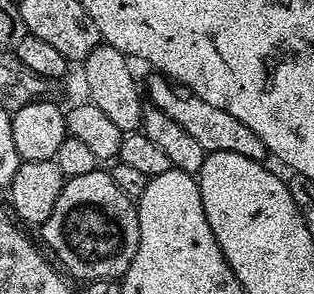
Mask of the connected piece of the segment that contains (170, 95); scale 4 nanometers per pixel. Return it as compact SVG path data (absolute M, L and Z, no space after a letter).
M156 73L152 76L154 77L148 85L148 93L146 89L147 100L149 97L151 100L149 102L155 108L170 115L184 131L189 132L206 153L234 151L235 154L245 155L261 163L269 160L268 145L258 135L255 135L254 131L250 131L250 127L239 122L234 115L230 115L228 111L223 111L220 107L214 107L196 94L186 94L181 90L174 91L175 86L163 74Z

